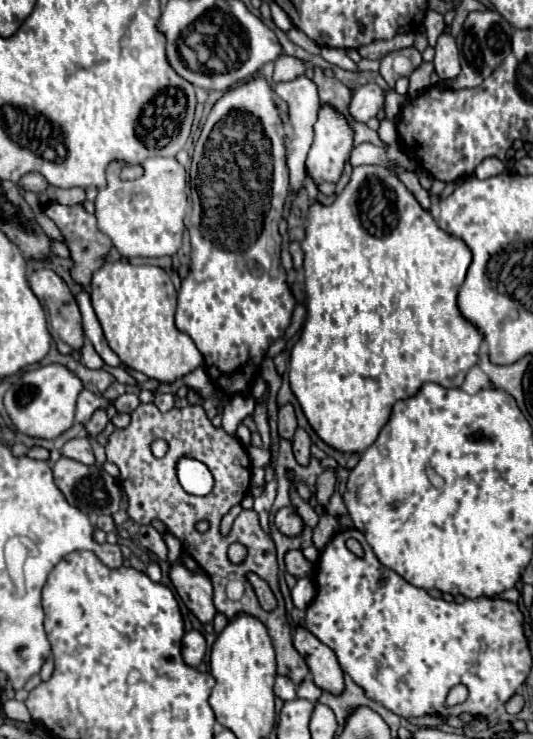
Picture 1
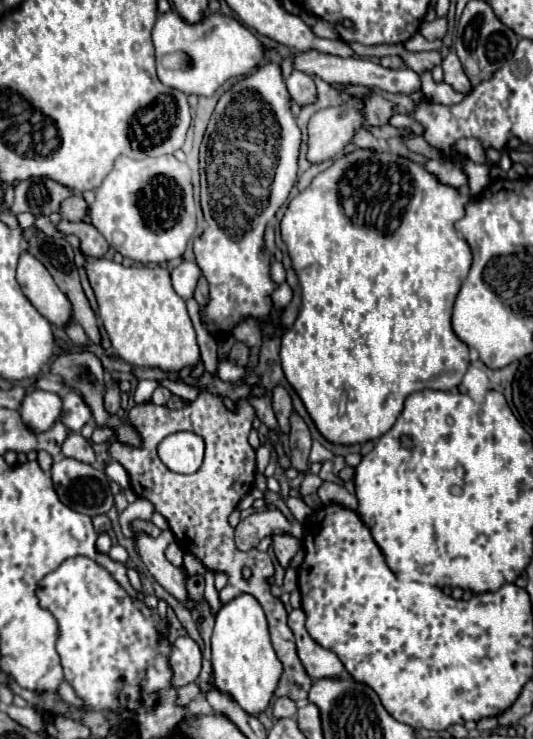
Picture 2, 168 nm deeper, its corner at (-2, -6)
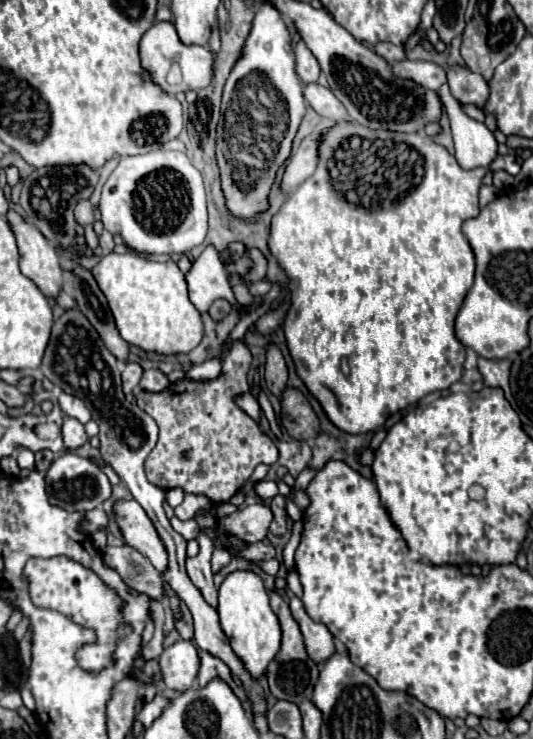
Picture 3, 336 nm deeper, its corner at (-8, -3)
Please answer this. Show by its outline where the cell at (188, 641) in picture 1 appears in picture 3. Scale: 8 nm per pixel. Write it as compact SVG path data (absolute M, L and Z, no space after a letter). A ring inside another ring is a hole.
M178 640L160 654L160 670L170 690L186 692L198 678L198 648L190 640Z

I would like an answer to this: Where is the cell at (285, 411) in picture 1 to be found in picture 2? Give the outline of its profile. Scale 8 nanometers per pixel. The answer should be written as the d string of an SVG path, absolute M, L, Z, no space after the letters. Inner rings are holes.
M274 387L272 389L272 409L274 409L274 415L278 419L278 425L280 425L280 431L282 433L288 433L290 425L288 425L288 417L292 413L292 401L290 401L290 395L284 387Z

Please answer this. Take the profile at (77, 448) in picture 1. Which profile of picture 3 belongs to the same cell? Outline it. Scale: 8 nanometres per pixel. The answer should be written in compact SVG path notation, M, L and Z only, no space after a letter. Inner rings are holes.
M64 418L64 426L62 426L62 436L64 436L64 444L66 448L74 450L74 448L80 448L88 442L88 436L86 436L86 430L84 430L84 424L80 424L78 420L74 418Z

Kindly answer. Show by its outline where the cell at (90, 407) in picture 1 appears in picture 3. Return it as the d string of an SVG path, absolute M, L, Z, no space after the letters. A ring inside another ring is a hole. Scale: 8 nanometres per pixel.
M62 392L60 398L58 398L58 402L60 402L60 408L62 408L62 412L66 416L76 418L82 424L86 424L90 420L90 410L86 408L86 404L80 398L74 398L72 394L64 394Z

